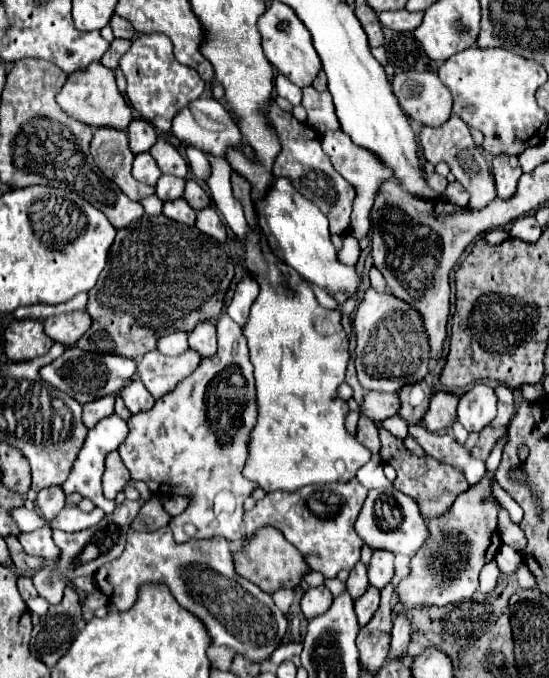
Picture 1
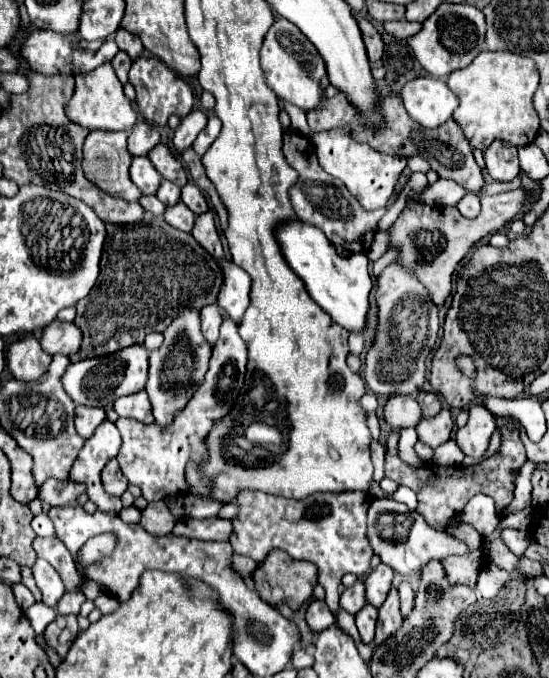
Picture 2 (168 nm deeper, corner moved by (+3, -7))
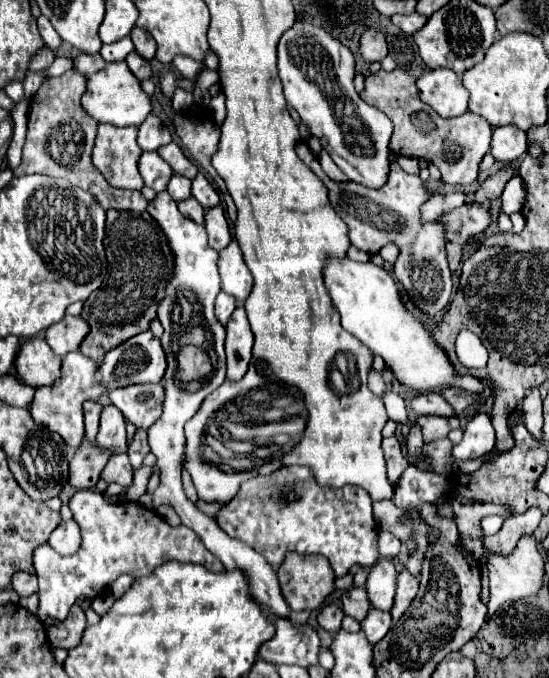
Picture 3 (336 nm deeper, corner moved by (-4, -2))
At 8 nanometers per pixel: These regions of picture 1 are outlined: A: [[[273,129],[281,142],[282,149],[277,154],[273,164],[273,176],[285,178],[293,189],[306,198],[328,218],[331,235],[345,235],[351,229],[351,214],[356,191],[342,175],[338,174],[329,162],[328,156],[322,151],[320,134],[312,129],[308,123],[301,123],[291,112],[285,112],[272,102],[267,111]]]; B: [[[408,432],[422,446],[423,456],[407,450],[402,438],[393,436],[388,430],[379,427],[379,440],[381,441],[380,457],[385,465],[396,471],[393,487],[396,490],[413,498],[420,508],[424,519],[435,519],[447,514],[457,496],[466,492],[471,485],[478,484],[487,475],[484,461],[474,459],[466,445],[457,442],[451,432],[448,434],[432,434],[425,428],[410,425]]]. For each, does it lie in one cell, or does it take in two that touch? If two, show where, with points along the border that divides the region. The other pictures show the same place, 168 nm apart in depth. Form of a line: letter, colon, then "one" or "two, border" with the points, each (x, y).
A: one
B: two, border (425, 454), (428, 453), (441, 461), (456, 466), (471, 484)

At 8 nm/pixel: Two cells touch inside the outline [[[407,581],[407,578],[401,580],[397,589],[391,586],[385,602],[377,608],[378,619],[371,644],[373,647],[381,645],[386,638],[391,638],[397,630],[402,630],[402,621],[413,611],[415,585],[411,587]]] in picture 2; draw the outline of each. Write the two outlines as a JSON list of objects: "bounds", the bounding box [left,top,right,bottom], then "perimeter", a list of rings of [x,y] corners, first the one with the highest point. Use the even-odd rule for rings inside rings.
[{"bounds":[398,578,416,618],"perimeter":[[[404,578],[401,580],[400,585],[398,586],[400,612],[403,618],[408,617],[411,611],[413,611],[416,596],[415,585],[411,587],[407,581],[409,581],[409,579]]]},{"bounds":[372,586,404,647],"perimeter":[[[391,586],[389,594],[381,607],[377,608],[378,619],[376,622],[375,635],[372,646],[376,647],[391,638],[397,630],[402,630],[402,621],[404,620],[400,612],[400,601],[398,588]]]}]

